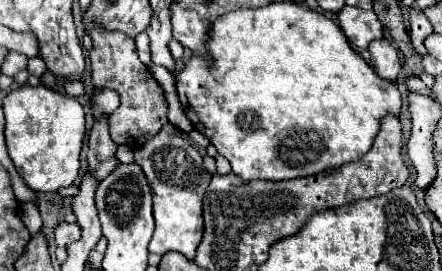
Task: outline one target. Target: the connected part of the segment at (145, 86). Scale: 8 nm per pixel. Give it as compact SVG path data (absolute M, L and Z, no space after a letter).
M93 26L89 36L93 38L93 48L89 52L93 84L97 82L99 88L113 88L121 94L121 106L109 114L111 140L115 144L129 144L131 148L139 148L169 122L165 94L161 92L161 86L149 68L139 60L133 38L121 32L105 30L101 26Z

